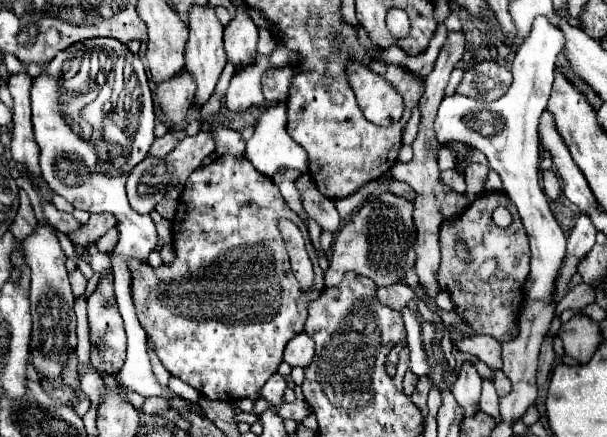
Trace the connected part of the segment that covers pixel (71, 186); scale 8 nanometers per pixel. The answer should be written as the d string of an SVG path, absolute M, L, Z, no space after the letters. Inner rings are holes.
M94 38L82 44L74 44L64 52L58 52L52 62L46 64L44 72L34 78L32 84L32 122L34 136L40 148L40 168L42 178L52 188L54 194L66 198L76 210L94 210L96 214L108 212L116 218L120 230L120 242L112 252L114 268L114 290L118 310L124 318L124 328L128 334L128 356L120 370L120 384L140 396L160 396L166 400L178 398L168 386L158 384L150 358L146 352L146 332L142 330L132 304L130 294L130 272L126 262L130 258L148 260L150 250L158 246L156 226L150 216L134 212L126 198L126 178L130 170L142 162L154 142L154 102L148 86L144 64L134 56L122 42L112 38ZM62 74L104 74L106 82L124 82L118 100L112 100L110 112L104 116L102 126L90 126L90 122L72 124L66 120L64 106L60 102L60 78ZM80 126L80 130L76 130Z

